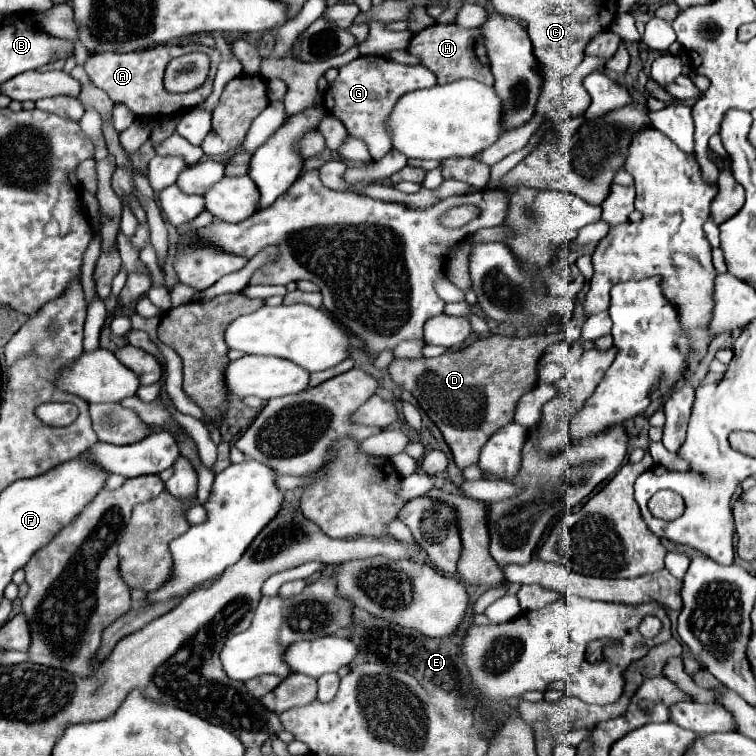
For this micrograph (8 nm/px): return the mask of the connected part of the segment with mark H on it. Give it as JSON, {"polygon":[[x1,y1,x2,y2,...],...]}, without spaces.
{"polygon":[[433,24,411,38,407,52,417,56,421,64,437,76,440,85,459,78,473,78,487,86,493,86,493,74,483,44,483,34,479,28,463,28,459,24]]}

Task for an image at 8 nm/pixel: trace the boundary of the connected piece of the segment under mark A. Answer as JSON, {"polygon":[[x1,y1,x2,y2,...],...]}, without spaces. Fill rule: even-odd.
{"polygon":[[157,46,157,48,149,48,149,50,139,50,133,54,95,54,85,62,85,72,91,78,91,82,95,86,99,86,101,90,105,90,109,94,109,98,113,102,125,104,129,106,129,110,135,116,143,116,143,118,159,118,159,116,175,116,181,114,189,108,195,108,197,104,201,104,213,90,213,80,217,74,217,66,221,62,221,52,219,48,207,48,207,46],[189,52,205,52,211,58,211,72,207,82,197,90,197,92,189,92,189,94,171,94,165,90,163,86,163,72,165,66,181,56,181,54,189,54]]}

